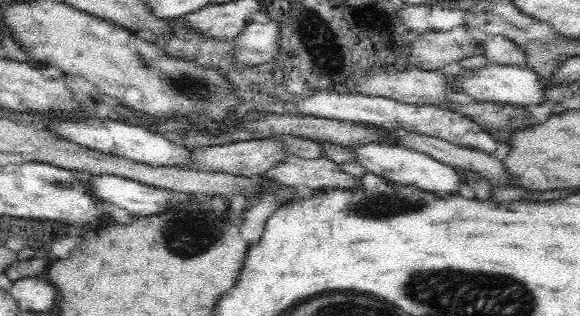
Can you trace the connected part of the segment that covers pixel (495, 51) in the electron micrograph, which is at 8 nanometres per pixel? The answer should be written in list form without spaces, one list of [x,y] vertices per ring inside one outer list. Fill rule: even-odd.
[[[495,35],[494,39],[483,40],[481,43],[483,43],[483,55],[489,62],[497,62],[499,65],[528,66],[525,51],[504,36]]]

